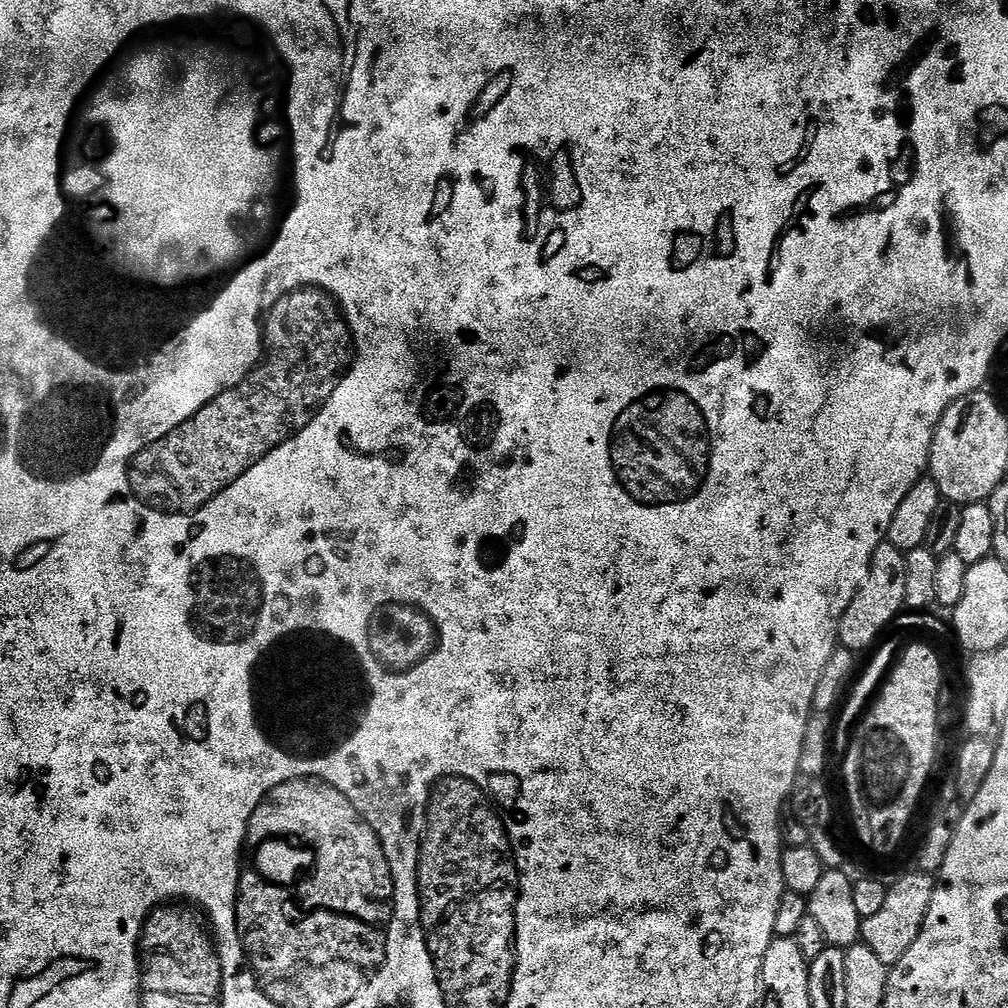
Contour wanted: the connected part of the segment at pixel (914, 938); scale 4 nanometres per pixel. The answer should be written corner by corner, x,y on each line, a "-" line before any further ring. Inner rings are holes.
919,870
908,872
905,876
898,877
896,881
891,881
882,910
878,910
878,914
863,917
860,940
866,946
870,946
870,950
874,950
874,954
878,954
878,958
882,958
884,964
891,966
902,962
906,950
910,950
910,946
918,942
918,934
926,922
930,901
934,898
936,881
937,877
927,872

